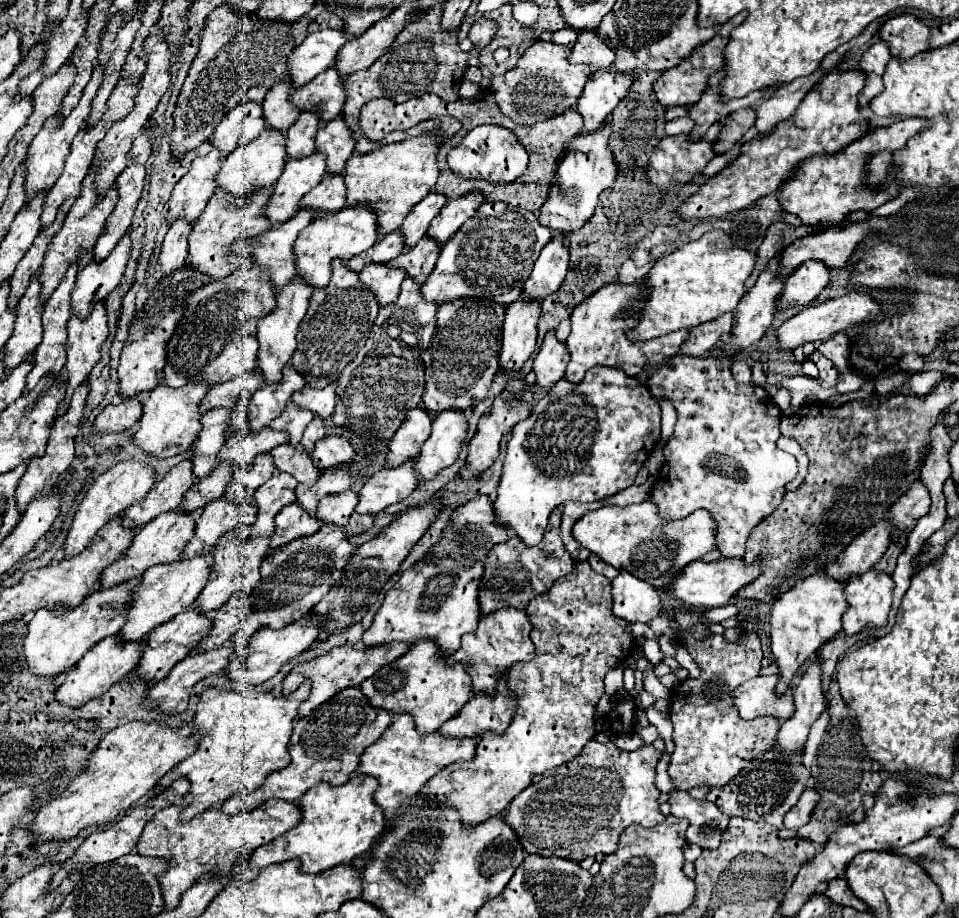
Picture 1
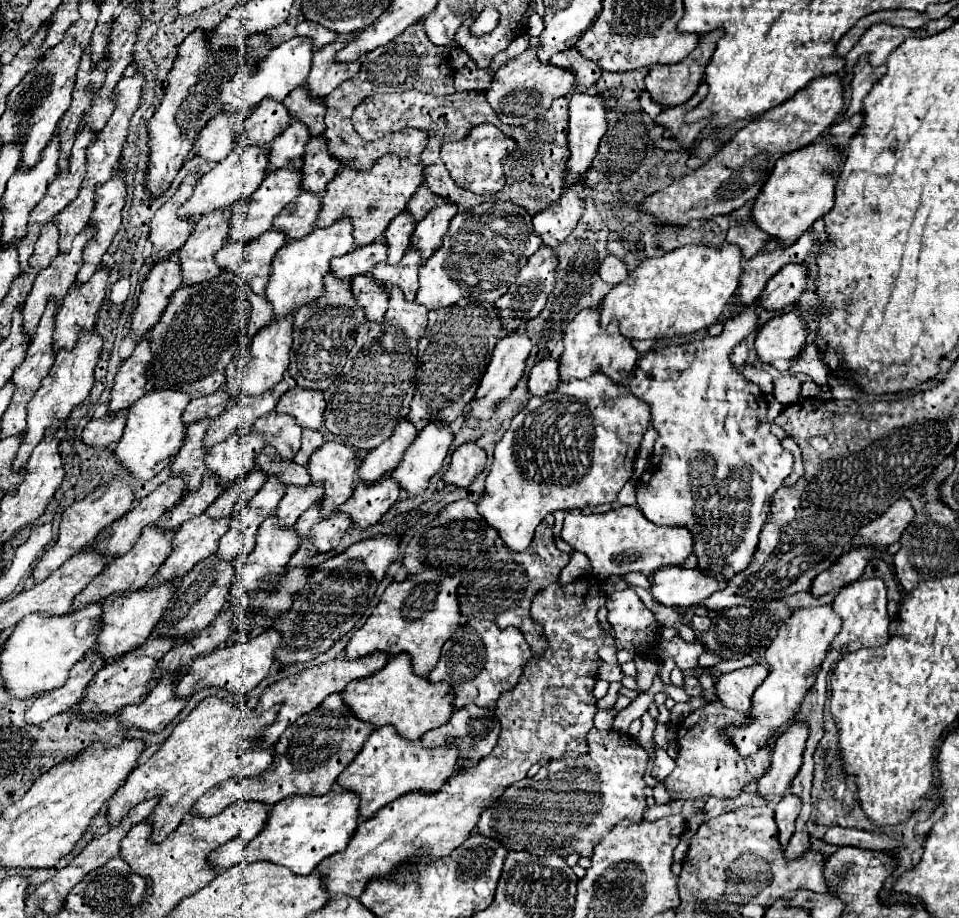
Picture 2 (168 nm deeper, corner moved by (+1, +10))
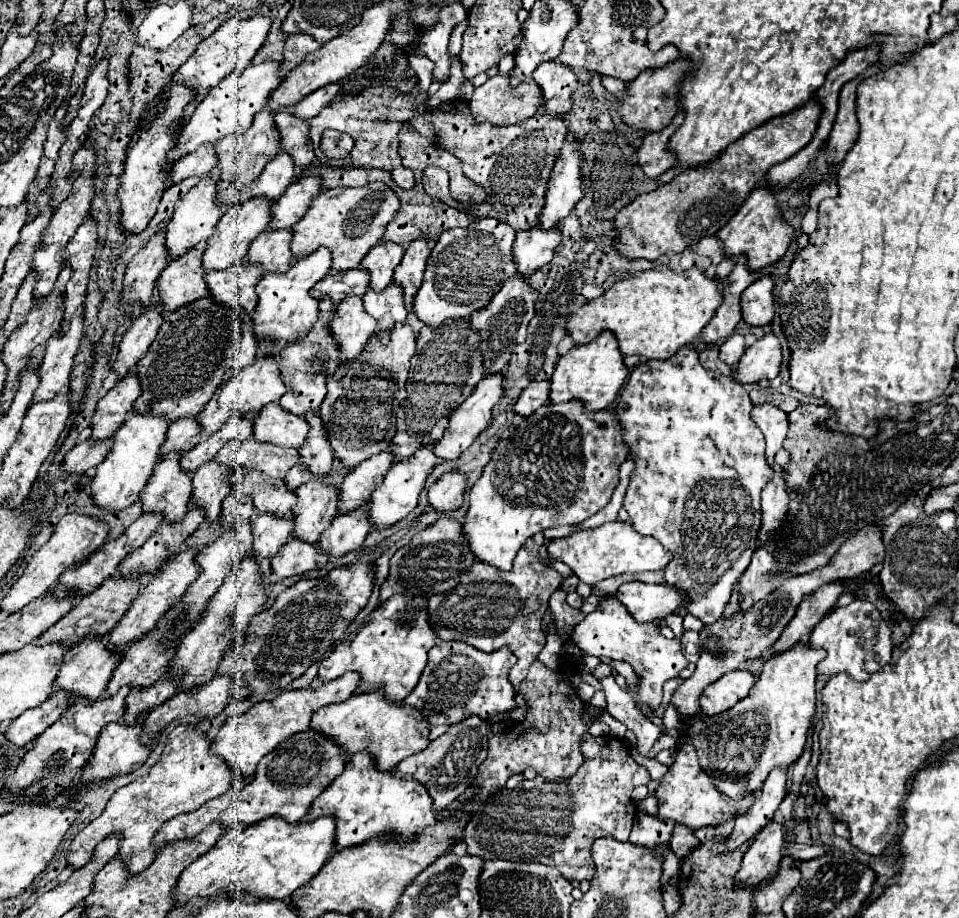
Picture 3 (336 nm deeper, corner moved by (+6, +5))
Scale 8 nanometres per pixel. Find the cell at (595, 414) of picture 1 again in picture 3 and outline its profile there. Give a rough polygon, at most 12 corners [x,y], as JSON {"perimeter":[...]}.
{"perimeter":[[538,408],[498,444],[462,524],[512,570],[530,536],[618,486],[614,410]]}

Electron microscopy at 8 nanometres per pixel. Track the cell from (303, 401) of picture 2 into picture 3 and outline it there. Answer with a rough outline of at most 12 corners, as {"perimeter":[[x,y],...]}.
{"perimeter":[[276,402],[254,418],[254,440],[300,448],[310,426]]}

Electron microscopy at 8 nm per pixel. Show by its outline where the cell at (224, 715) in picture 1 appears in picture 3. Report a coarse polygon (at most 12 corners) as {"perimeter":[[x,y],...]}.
{"perimeter":[[186,724],[148,774],[116,790],[76,834],[72,870],[120,834],[130,874],[156,856],[166,820],[230,790],[236,776]]}

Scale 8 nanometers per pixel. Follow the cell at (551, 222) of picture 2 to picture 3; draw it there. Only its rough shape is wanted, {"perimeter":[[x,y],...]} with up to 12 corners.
{"perimeter":[[556,228],[524,230],[514,240],[514,264],[528,278],[560,244]]}

